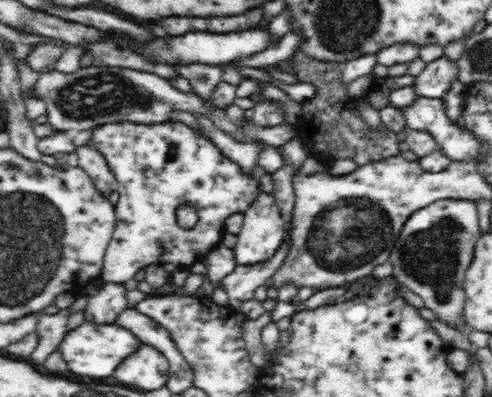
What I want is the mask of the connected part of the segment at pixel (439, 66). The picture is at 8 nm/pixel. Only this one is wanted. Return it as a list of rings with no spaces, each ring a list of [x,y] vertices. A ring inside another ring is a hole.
[[[445,55],[432,63],[426,64],[420,75],[415,77],[414,91],[419,97],[430,99],[441,98],[457,78],[458,65]]]

